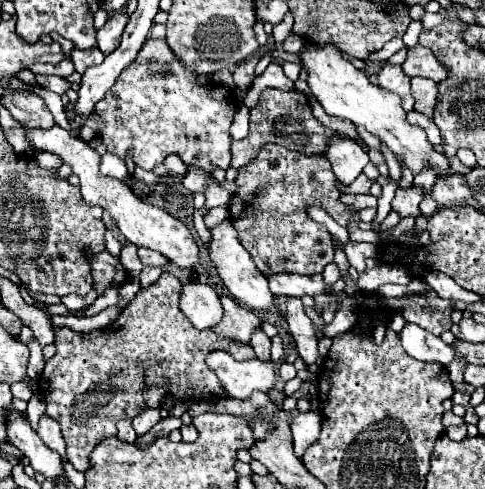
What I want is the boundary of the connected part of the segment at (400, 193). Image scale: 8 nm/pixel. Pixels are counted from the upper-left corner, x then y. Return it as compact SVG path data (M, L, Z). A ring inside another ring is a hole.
M412 186L408 190L398 188L396 196L392 200L392 210L396 210L400 214L400 218L406 218L406 216L418 218L418 216L422 216L420 208L418 208L420 200L422 200L422 190L420 188L416 188L416 186Z

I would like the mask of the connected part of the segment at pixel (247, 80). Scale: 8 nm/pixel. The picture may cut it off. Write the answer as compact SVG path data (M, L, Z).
M262 54L258 56L252 56L250 60L246 60L246 64L240 64L236 70L234 70L234 84L236 84L236 90L238 92L246 92L254 80L254 66L258 64L258 60L262 58Z

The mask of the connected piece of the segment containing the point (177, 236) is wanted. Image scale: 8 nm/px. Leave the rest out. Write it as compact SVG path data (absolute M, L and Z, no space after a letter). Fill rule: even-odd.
M54 124L52 128L26 128L26 126L22 126L22 130L24 130L24 136L26 136L30 150L50 152L50 154L58 156L62 160L62 164L68 164L72 168L72 174L76 174L80 178L84 202L88 206L100 206L104 212L108 212L128 242L156 250L180 268L192 268L198 264L198 244L194 242L190 230L180 220L166 214L164 210L142 202L126 184L118 184L118 180L110 180L110 178L102 176L100 156L86 142L72 138L70 132L60 128L58 124Z

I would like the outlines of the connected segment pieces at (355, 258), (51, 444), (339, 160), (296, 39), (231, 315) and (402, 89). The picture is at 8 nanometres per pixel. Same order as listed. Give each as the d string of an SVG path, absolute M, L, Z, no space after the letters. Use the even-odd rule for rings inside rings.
M348 242L344 244L346 258L350 266L354 266L358 272L366 272L366 256L378 256L378 244L368 242Z
M42 414L40 424L38 424L38 434L40 434L40 438L44 440L44 444L46 444L48 448L54 448L56 452L60 452L62 460L66 460L66 444L64 444L64 440L62 440L58 422L54 422L48 414Z
M332 136L328 140L324 156L330 160L336 178L346 186L352 184L368 164L368 154L362 150L362 146L350 138L340 136Z
M293 33L283 42L283 48L288 53L300 52L303 48L303 38Z
M222 296L222 308L224 308L224 316L216 324L214 332L234 342L248 344L252 334L260 328L262 320L248 308L242 308L240 304L236 304L230 296Z
M384 64L384 68L378 72L378 86L386 88L402 98L402 108L408 112L414 108L414 98L408 88L408 76L402 72L402 66Z

